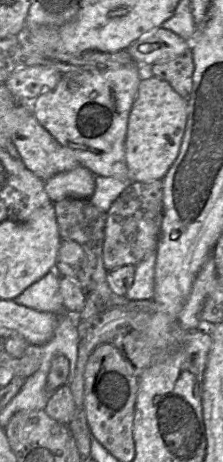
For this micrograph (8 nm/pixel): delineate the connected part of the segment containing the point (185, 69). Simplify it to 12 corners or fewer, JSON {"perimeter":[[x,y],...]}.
{"perimeter":[[191,49],[150,66],[183,98],[192,91]]}

